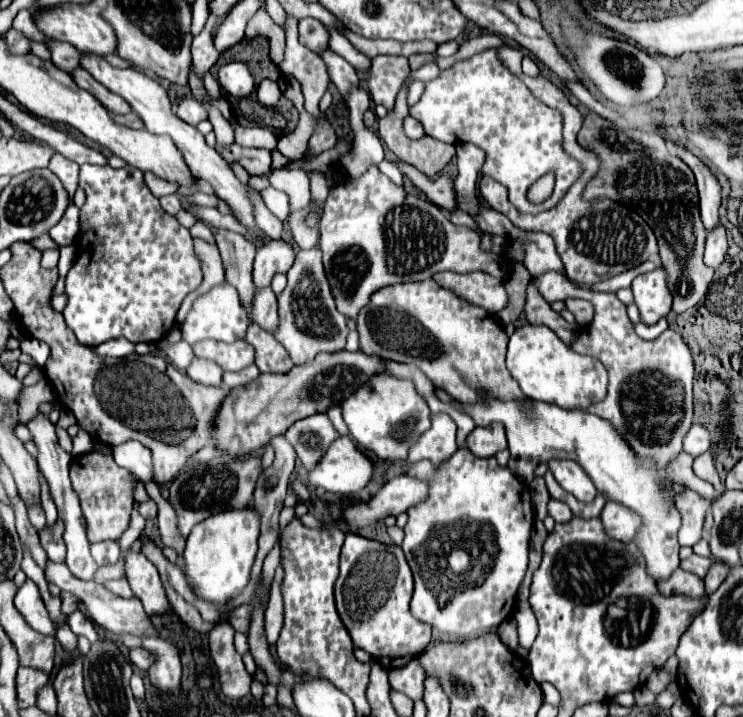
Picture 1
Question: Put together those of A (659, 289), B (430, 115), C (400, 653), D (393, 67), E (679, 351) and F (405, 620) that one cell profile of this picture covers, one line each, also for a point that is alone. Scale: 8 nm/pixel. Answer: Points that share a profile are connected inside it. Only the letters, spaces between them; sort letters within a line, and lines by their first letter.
A
B
C F
D
E

